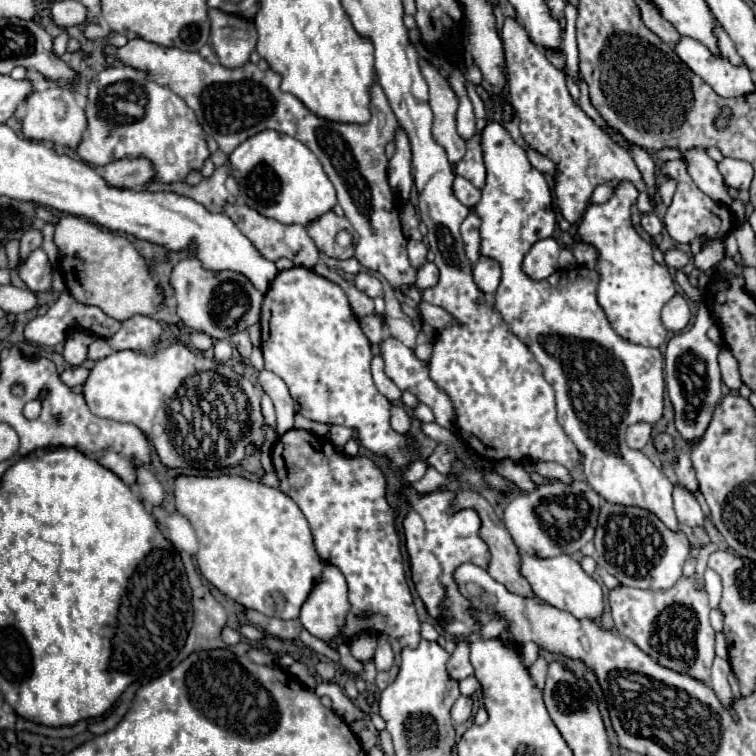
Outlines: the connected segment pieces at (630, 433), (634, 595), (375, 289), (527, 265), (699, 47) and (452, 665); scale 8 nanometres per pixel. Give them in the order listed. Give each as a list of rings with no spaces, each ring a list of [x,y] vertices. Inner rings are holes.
[[[639,422],[639,424],[633,424],[633,426],[627,428],[627,444],[629,444],[629,448],[641,450],[649,440],[651,440],[651,426],[649,424]]]
[[[681,576],[673,588],[657,592],[617,586],[609,590],[607,600],[615,620],[615,630],[623,638],[635,642],[659,664],[709,682],[715,658],[715,630],[709,622],[709,596],[703,588],[697,588],[695,576]]]
[[[359,272],[359,274],[355,276],[355,284],[357,284],[357,288],[361,288],[361,292],[365,292],[369,298],[381,296],[381,282],[379,282],[375,276],[367,274],[367,272]]]
[[[555,238],[539,240],[531,246],[523,260],[523,272],[533,280],[545,280],[557,270],[557,258],[559,258],[559,244]]]
[[[687,36],[679,38],[679,42],[675,44],[675,52],[697,76],[701,76],[723,98],[747,96],[755,92],[751,72],[745,64],[733,66],[727,58],[715,58],[701,42]]]
[[[467,640],[457,642],[457,648],[447,662],[447,670],[455,680],[463,680],[473,674],[473,664],[469,660],[469,642]]]

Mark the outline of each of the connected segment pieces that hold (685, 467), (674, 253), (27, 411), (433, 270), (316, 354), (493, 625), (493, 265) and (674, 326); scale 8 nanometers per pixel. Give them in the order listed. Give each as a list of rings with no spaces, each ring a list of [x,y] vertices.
[[[681,450],[681,452],[677,452],[677,458],[679,458],[679,462],[675,464],[675,474],[677,474],[679,482],[681,482],[689,492],[695,494],[695,492],[699,490],[699,484],[697,484],[697,478],[695,478],[695,470],[693,470],[689,452],[687,452],[687,450]]]
[[[671,248],[665,252],[665,264],[669,268],[683,268],[687,262],[689,262],[689,256],[679,248]]]
[[[45,392],[37,400],[32,400],[28,402],[23,408],[24,416],[29,419],[36,419],[41,412],[41,400],[45,398]]]
[[[425,262],[419,270],[417,270],[417,288],[419,290],[425,290],[425,288],[431,288],[435,286],[439,280],[439,272],[437,272],[437,266],[433,262]]]
[[[293,266],[291,270],[279,272],[271,282],[265,302],[261,308],[261,348],[265,368],[285,380],[291,398],[297,404],[297,412],[305,418],[325,424],[341,424],[359,432],[359,442],[375,454],[385,454],[395,468],[407,466],[409,438],[397,434],[389,426],[389,400],[381,396],[371,378],[371,346],[359,328],[355,314],[343,294],[343,290],[327,278],[321,278],[309,268]]]
[[[495,618],[491,620],[489,624],[481,626],[479,632],[483,632],[483,640],[489,640],[489,638],[499,638],[499,634],[507,628],[507,622],[503,618]]]
[[[481,256],[473,268],[473,276],[477,286],[485,292],[485,294],[495,294],[499,282],[501,282],[501,266],[497,264],[497,260]]]
[[[677,294],[664,305],[661,313],[663,326],[668,331],[683,330],[689,324],[690,318],[691,312],[687,300]]]

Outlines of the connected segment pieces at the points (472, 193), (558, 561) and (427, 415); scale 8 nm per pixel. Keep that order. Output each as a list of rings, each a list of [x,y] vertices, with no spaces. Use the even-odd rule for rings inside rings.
[[[457,176],[453,182],[453,192],[459,198],[461,204],[473,208],[473,204],[477,204],[477,200],[481,200],[481,190],[475,188],[469,180],[465,180],[463,176]]]
[[[521,554],[521,576],[525,576],[525,580],[529,582],[531,590],[535,592],[537,598],[541,598],[543,602],[571,612],[575,618],[591,618],[591,620],[599,620],[603,614],[603,592],[601,586],[583,572],[583,568],[579,566],[577,560],[573,560],[571,556],[553,556],[553,558],[537,558],[537,556],[527,556]]]
[[[417,402],[417,406],[413,408],[413,416],[417,420],[421,420],[421,422],[435,422],[435,416],[433,416],[431,408],[425,406],[425,404],[421,404],[421,402]]]

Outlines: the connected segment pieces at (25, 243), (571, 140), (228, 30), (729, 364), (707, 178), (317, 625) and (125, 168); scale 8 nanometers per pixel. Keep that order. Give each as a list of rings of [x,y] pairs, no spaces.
[[[35,228],[27,230],[27,232],[21,236],[21,250],[19,250],[21,260],[23,260],[29,252],[33,252],[35,248],[39,248],[41,244],[43,244],[43,232],[41,232],[41,230],[35,230]]]
[[[505,18],[501,38],[509,70],[509,100],[517,110],[517,116],[521,116],[519,126],[527,146],[535,152],[541,152],[543,156],[549,156],[549,160],[557,164],[557,172],[553,176],[553,192],[557,210],[563,214],[563,218],[569,224],[577,224],[589,204],[593,188],[609,182],[609,178],[633,182],[639,188],[637,208],[641,214],[649,214],[651,204],[631,154],[617,146],[607,136],[607,132],[603,132],[571,98],[565,74],[549,62],[539,46],[533,44],[517,18]]]
[[[209,10],[211,20],[211,44],[225,68],[241,68],[249,62],[249,54],[255,50],[257,32],[255,24],[237,16]]]
[[[721,346],[721,352],[719,352],[719,368],[721,368],[721,378],[723,382],[731,388],[731,390],[739,390],[741,388],[741,376],[739,376],[739,366],[737,366],[737,360],[731,356],[731,352]]]
[[[689,148],[683,152],[683,158],[687,162],[687,170],[693,178],[693,182],[713,200],[731,206],[731,196],[727,192],[725,180],[717,168],[717,162],[709,158],[707,150],[701,148]]]
[[[325,564],[319,582],[301,608],[299,620],[315,638],[329,644],[341,638],[349,608],[345,576],[341,576],[341,570],[333,568],[333,564]]]
[[[117,160],[103,168],[103,180],[113,188],[141,190],[153,178],[153,168],[149,160]]]

